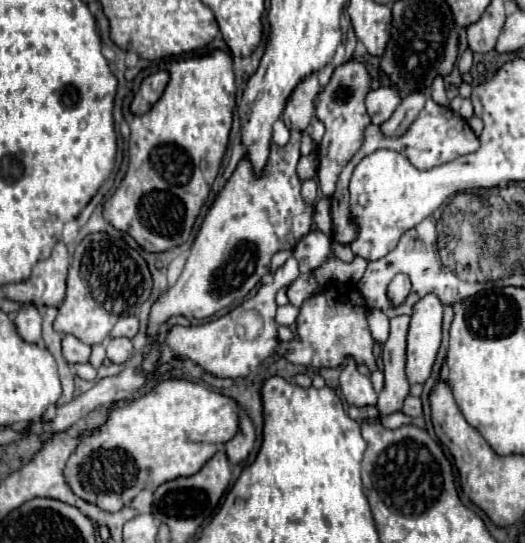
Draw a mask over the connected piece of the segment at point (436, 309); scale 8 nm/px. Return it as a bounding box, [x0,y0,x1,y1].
[407,293,443,383]

